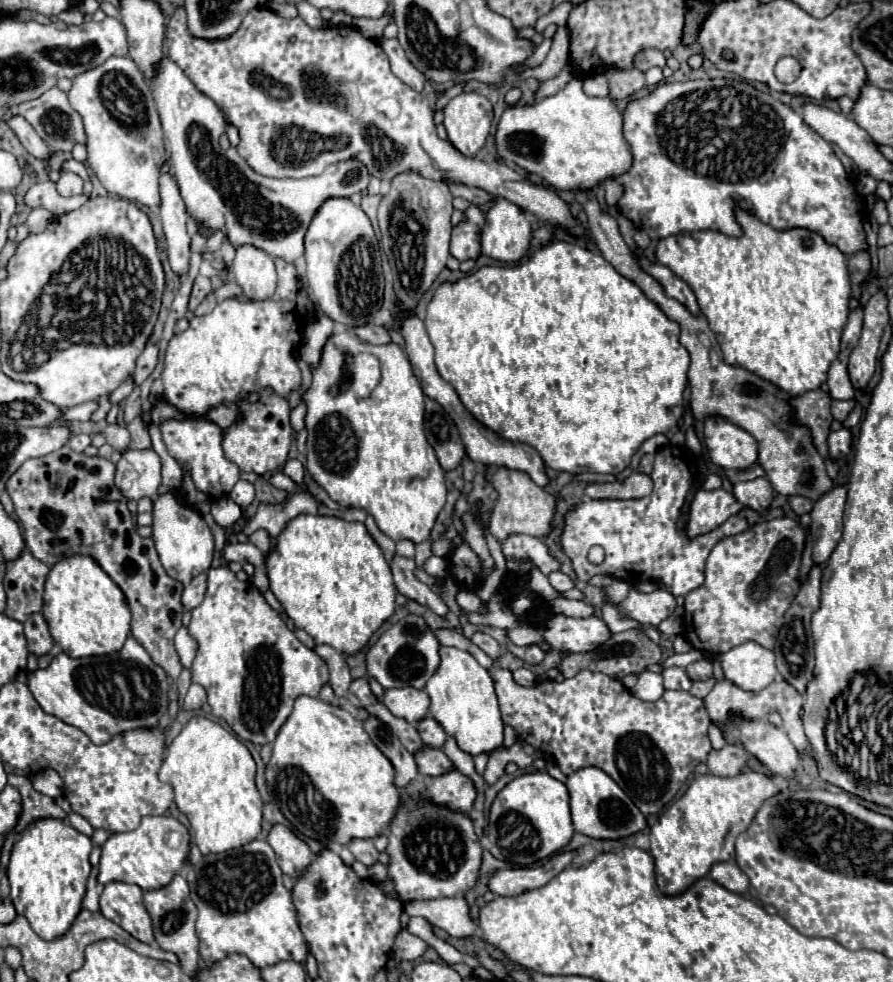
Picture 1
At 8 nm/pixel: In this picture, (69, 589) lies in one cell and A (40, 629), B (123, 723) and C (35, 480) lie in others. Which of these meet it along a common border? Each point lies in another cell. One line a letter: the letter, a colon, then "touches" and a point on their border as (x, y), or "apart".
A: touches (48, 626)
B: touches (96, 655)
C: touches (108, 576)

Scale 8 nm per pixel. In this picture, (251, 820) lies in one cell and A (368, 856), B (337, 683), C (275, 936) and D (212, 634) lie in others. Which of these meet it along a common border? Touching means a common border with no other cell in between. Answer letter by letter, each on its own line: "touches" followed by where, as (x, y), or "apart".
A: apart
B: apart
C: touches (230, 849)
D: touches (229, 729)

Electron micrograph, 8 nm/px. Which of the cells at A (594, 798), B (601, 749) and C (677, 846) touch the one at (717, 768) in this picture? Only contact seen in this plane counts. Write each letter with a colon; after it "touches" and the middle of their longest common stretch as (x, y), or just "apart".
A: apart
B: touches (707, 754)
C: touches (725, 776)

